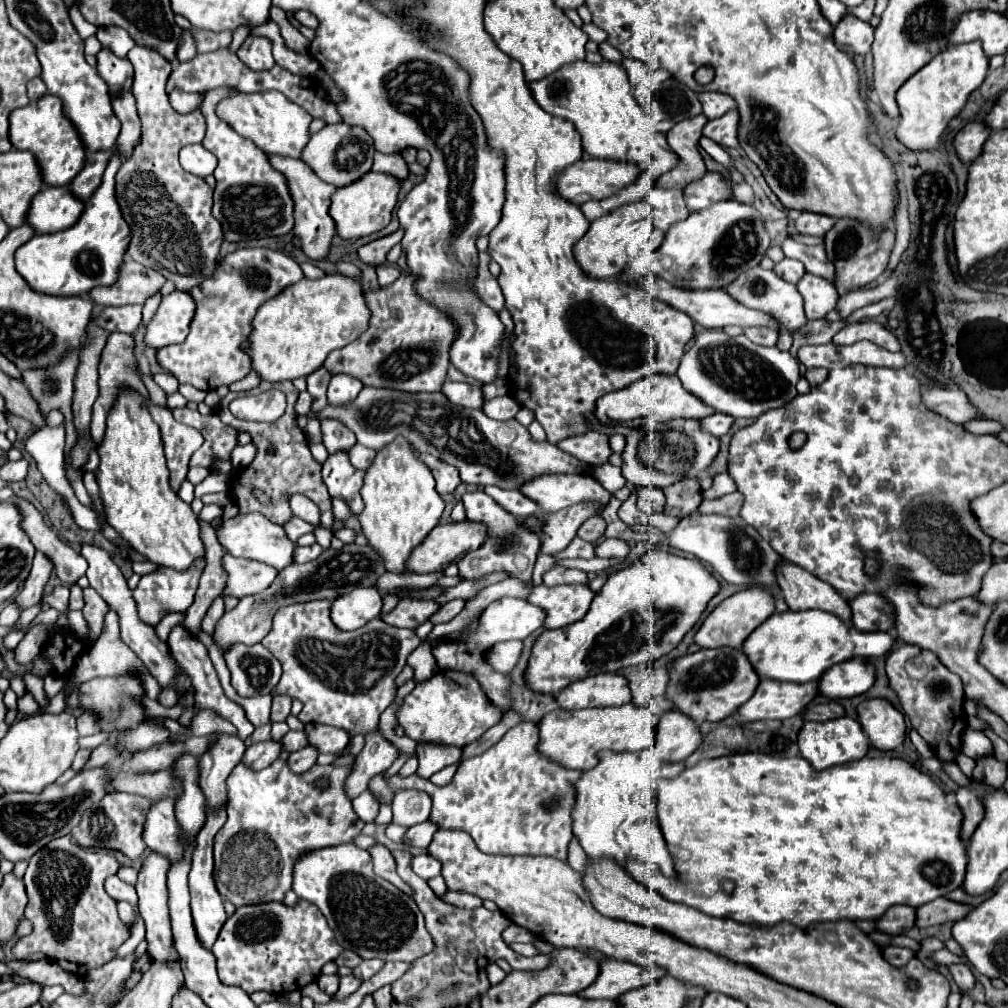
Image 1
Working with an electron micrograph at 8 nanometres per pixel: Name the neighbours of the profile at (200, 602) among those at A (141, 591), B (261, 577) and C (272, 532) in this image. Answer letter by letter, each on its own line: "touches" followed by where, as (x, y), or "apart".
A: touches (196, 588)
B: touches (226, 573)
C: touches (218, 542)

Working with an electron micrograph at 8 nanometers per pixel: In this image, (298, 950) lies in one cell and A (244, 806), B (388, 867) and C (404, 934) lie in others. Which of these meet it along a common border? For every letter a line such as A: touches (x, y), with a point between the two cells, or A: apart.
A: touches (259, 903)
B: apart
C: touches (325, 921)

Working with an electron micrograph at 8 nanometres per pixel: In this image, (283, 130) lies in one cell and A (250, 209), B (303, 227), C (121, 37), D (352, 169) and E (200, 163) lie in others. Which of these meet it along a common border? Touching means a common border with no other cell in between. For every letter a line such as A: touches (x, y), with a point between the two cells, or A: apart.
A: touches (232, 128)
B: touches (282, 155)
C: apart
D: touches (304, 146)
E: apart

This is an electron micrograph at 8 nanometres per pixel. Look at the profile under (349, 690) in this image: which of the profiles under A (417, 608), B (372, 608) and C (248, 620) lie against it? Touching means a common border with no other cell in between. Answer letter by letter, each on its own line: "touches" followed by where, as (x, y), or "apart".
A: touches (393, 625)
B: touches (343, 629)
C: touches (287, 606)

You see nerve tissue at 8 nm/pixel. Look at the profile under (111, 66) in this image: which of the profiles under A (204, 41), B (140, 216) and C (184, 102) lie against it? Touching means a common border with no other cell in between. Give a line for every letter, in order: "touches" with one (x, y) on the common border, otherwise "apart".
A: apart
B: touches (133, 71)
C: apart

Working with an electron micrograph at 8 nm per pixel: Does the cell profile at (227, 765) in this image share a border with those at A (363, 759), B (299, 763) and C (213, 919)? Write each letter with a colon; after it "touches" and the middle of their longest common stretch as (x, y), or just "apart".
A: apart
B: apart
C: touches (216, 806)

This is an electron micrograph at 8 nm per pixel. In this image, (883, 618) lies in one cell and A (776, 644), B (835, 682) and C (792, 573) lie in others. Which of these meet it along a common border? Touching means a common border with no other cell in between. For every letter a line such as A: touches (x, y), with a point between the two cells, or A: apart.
A: touches (870, 631)
B: apart
C: touches (849, 610)

